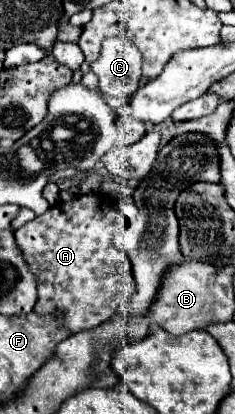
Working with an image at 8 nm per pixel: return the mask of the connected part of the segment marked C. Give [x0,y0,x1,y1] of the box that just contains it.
[90,37,142,97]

